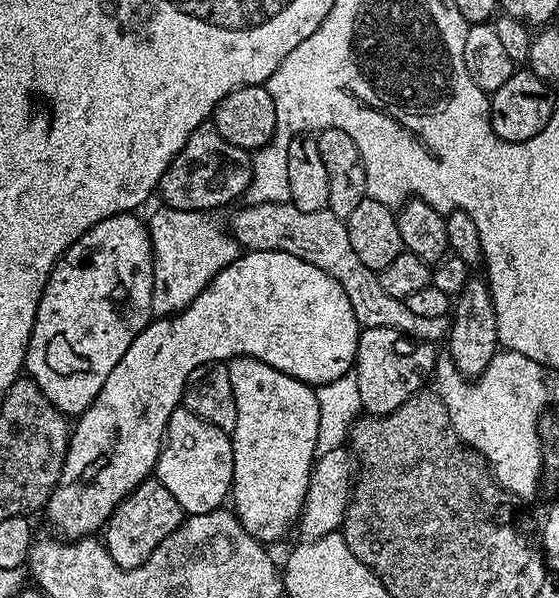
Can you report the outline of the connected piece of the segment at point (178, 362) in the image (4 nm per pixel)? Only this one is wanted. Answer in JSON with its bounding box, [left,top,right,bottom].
[49,250,361,534]

